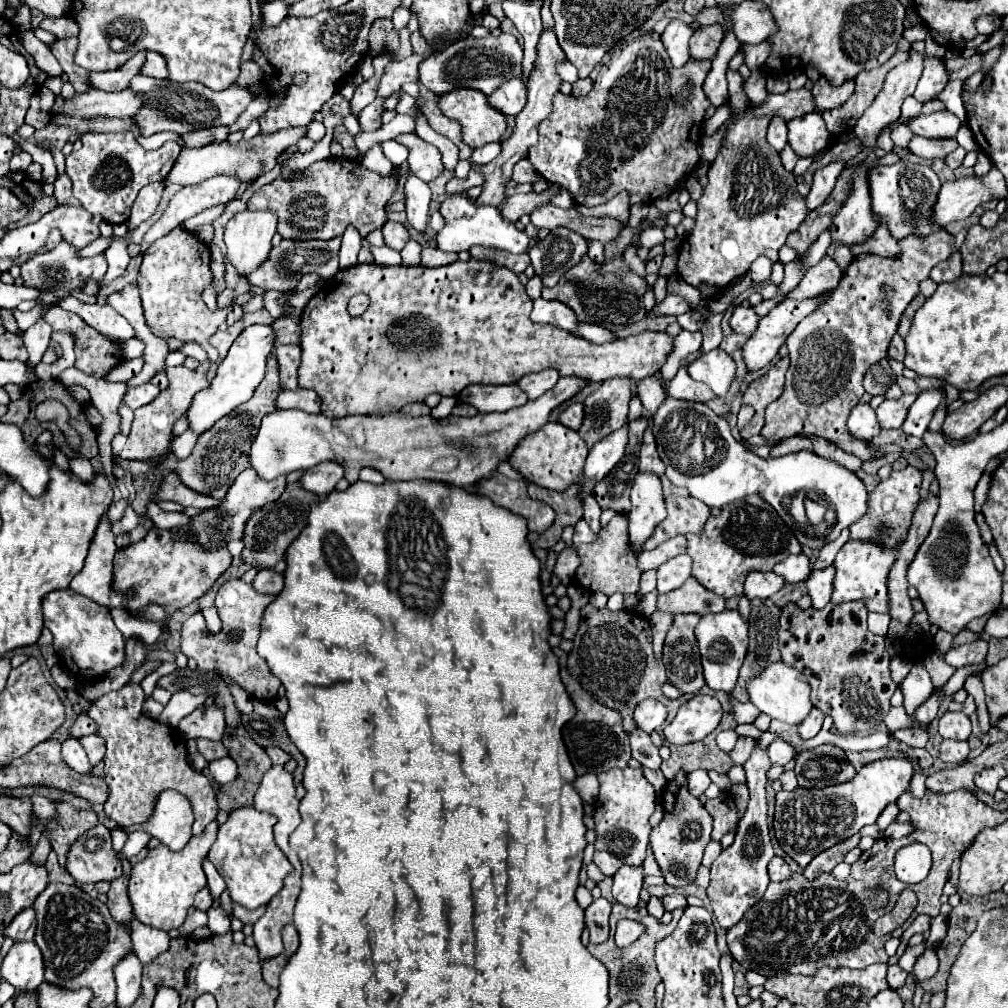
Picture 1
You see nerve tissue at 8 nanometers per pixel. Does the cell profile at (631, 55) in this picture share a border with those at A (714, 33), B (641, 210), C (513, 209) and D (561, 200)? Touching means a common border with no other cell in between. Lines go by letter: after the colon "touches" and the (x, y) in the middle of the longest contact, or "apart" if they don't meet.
A: touches (702, 59)
B: touches (640, 202)
C: touches (555, 182)
D: touches (569, 193)

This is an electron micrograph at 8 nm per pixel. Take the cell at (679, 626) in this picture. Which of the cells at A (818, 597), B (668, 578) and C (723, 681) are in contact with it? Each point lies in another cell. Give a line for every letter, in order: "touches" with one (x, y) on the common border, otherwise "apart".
A: apart
B: apart
C: touches (698, 650)

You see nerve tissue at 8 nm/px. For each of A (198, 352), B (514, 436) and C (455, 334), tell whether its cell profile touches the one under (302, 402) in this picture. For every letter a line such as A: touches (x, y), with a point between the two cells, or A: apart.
A: apart
B: touches (299, 409)
C: touches (317, 395)

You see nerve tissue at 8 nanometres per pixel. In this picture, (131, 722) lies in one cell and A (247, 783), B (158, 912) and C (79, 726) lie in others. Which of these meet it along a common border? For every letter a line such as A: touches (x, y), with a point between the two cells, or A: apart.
A: touches (216, 802)
B: touches (204, 827)
C: touches (93, 721)

